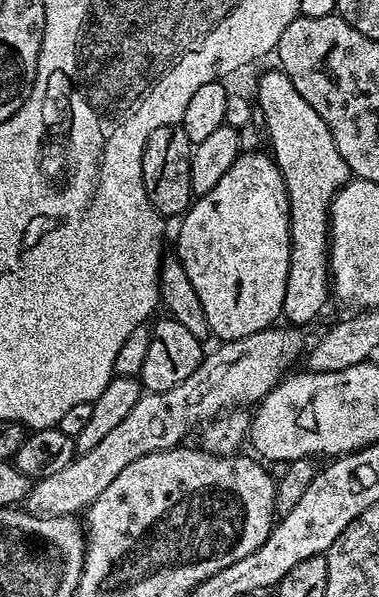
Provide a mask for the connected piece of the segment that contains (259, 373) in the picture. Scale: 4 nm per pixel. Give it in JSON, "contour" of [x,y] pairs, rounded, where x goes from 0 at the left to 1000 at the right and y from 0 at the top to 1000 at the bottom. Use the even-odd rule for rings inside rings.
{"contour":[[[718,546],[678,559],[657,559],[646,566],[580,575],[575,578],[580,583],[570,590],[549,588],[538,595],[520,620],[509,620],[509,626],[499,626],[499,633],[488,633],[488,640],[456,647],[456,653],[388,657],[361,673],[361,680],[351,680],[351,687],[340,687],[330,702],[269,740],[256,740],[256,747],[245,747],[245,754],[201,762],[198,772],[182,781],[172,781],[172,787],[158,787],[150,794],[129,794],[129,801],[116,804],[90,806],[82,826],[66,839],[69,856],[87,859],[90,864],[198,864],[216,859],[237,851],[240,843],[272,826],[277,814],[288,814],[288,807],[298,807],[298,801],[309,801],[309,794],[319,794],[319,787],[330,787],[330,781],[340,781],[340,774],[361,774],[361,767],[372,767],[383,760],[433,757],[438,750],[480,745],[491,739],[483,735],[515,715],[522,719],[528,714],[586,698],[602,687],[631,687],[652,680],[641,677],[681,678],[683,672],[697,670],[734,647],[736,638],[776,618],[768,615],[776,613],[778,601],[789,595],[792,601],[805,590],[799,563],[789,558],[797,554],[786,548],[736,548]]]}

